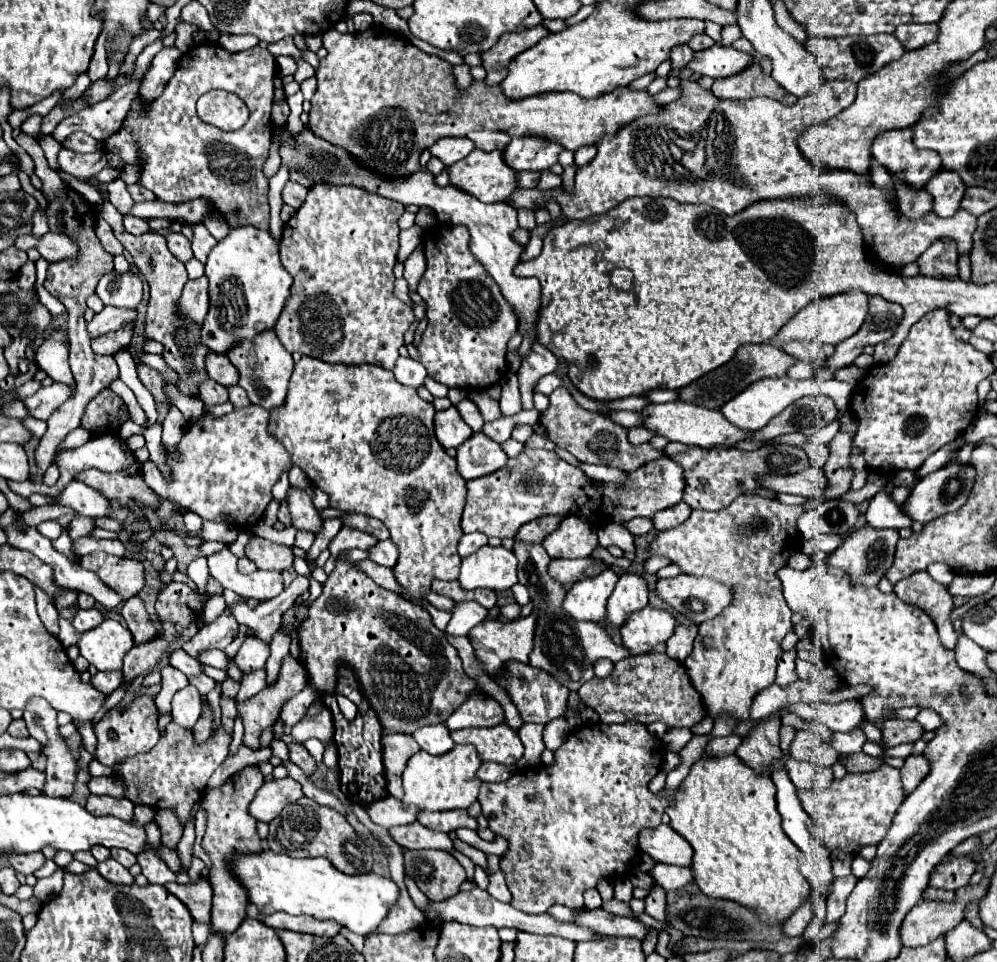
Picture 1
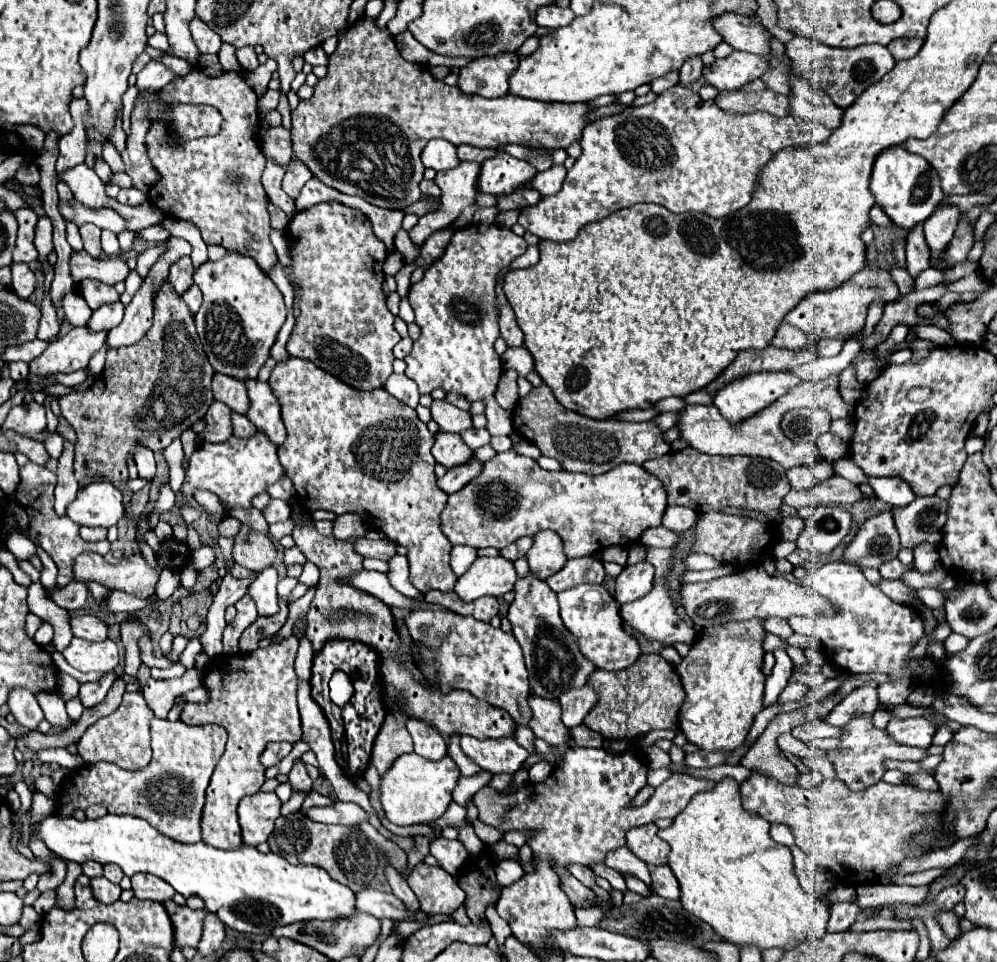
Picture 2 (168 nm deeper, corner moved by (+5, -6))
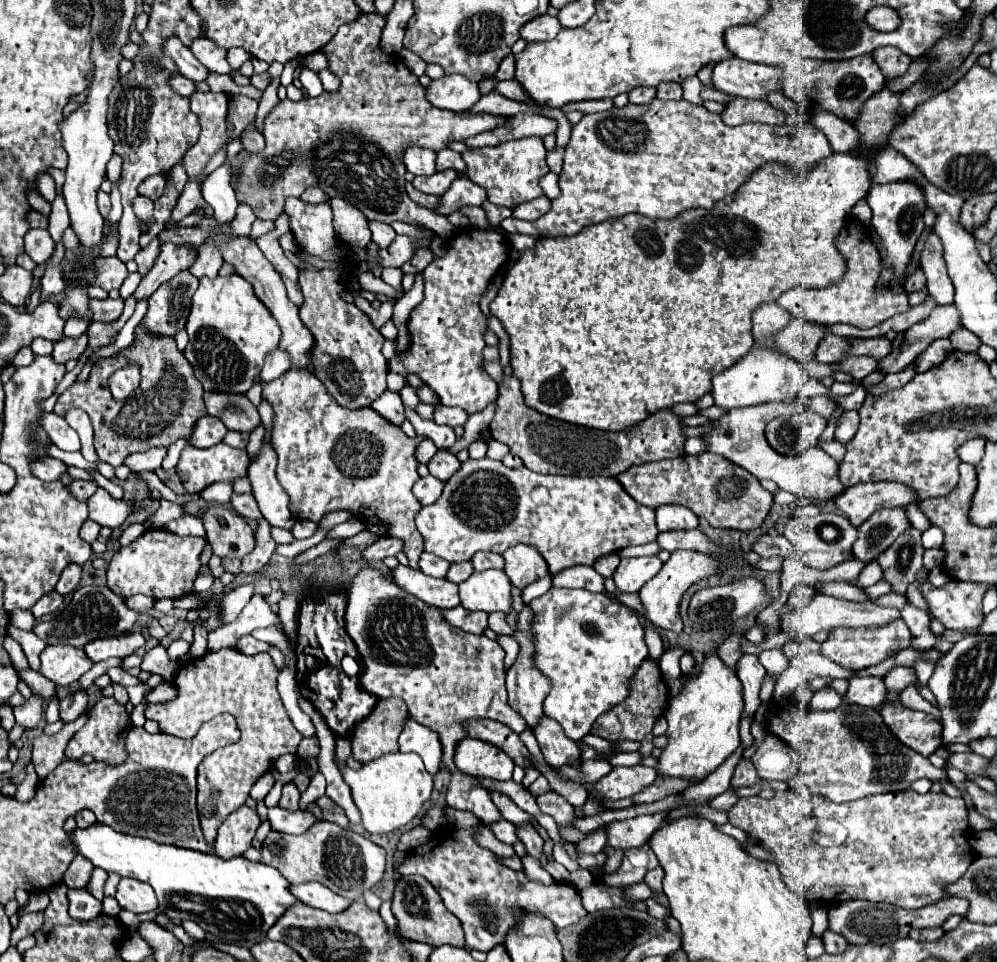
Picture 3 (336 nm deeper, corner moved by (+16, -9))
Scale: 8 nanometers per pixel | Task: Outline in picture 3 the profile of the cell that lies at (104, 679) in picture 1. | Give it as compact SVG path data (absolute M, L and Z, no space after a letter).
M76 691L76 693L66 695L60 701L60 719L64 723L74 721L86 709L86 705L88 705L88 693L86 691Z

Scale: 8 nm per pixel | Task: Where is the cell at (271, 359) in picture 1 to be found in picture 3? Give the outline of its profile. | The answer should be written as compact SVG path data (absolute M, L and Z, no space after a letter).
M264 441L256 459L248 467L248 479L252 483L252 495L258 501L258 507L264 519L274 527L292 529L296 519L288 509L288 495L276 479L276 451L270 441Z

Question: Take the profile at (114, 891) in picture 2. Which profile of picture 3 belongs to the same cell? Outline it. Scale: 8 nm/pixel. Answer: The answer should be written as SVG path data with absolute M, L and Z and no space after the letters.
M88 889L80 891L68 891L68 901L70 901L70 917L80 919L80 921L90 921L102 913L102 901L94 899Z

